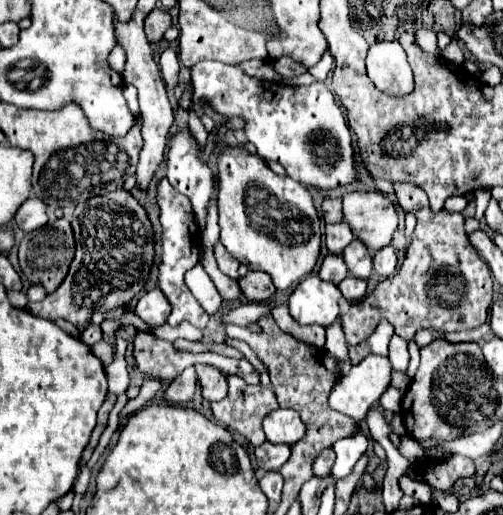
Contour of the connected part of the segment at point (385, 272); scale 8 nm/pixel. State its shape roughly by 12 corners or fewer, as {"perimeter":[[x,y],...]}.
{"perimeter":[[384,247],[374,255],[374,271],[382,277],[394,275],[394,247]]}

